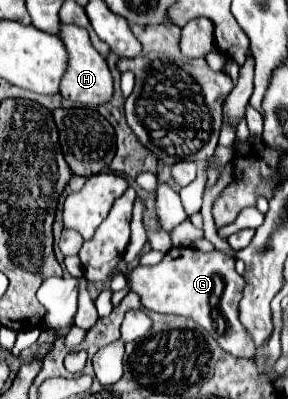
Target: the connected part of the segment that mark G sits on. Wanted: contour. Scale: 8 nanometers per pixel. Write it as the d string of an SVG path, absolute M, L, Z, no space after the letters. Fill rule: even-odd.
M170 248L164 260L156 266L136 266L130 274L130 288L152 312L182 314L206 328L222 350L252 358L254 344L238 320L238 302L242 298L244 278L234 270L234 258L220 252L200 252L194 248Z

